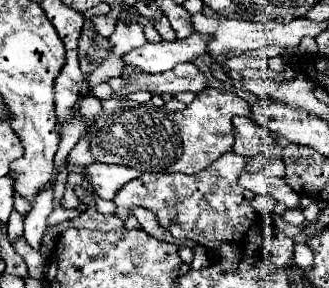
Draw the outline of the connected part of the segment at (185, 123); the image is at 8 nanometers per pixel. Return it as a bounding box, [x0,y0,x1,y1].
[89,88,249,174]

